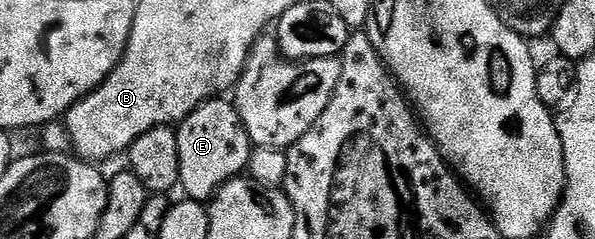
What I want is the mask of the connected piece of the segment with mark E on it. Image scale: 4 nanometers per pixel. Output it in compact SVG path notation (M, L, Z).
M229 98L206 100L187 119L177 124L176 130L180 149L178 181L185 198L209 201L224 184L232 182L245 172L252 144L248 133L242 128L238 110Z

